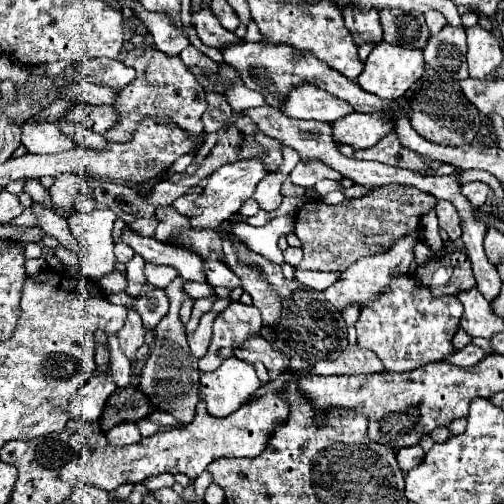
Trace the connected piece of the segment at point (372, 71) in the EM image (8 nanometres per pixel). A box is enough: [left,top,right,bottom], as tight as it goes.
[358,40,424,100]

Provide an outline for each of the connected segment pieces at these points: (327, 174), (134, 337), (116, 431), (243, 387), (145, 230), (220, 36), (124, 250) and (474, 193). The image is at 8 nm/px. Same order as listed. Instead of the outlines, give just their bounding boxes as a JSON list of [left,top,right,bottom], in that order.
[[288,160,342,188],[118,306,146,360],[106,422,140,446],[200,356,262,418],[128,218,156,238],[190,6,238,48],[114,242,134,262],[462,182,490,208]]

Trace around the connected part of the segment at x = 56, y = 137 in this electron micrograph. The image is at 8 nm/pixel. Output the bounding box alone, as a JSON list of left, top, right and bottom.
[22,122,78,154]

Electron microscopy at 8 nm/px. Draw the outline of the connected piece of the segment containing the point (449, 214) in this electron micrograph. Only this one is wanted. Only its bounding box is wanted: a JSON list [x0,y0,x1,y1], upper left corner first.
[436,200,460,242]

